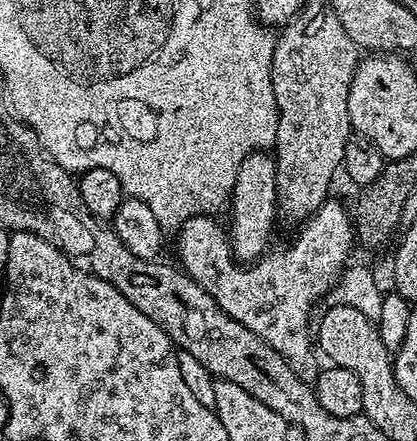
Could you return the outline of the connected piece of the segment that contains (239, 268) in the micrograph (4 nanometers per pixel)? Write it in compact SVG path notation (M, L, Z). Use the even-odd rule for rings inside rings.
M334 197L327 198L322 208L315 215L301 224L302 227L294 235L291 243L283 247L275 246L267 250L260 259L245 265L238 262L234 257L234 251L230 248L230 236L227 228L217 223L217 218L209 215L197 215L195 219L189 219L185 225L177 228L178 235L178 259L183 271L190 275L228 313L228 317L236 317L240 325L252 329L272 349L276 349L292 365L297 375L307 381L317 379L320 370L319 356L316 354L316 343L312 338L312 319L310 323L310 310L314 303L318 303L332 288L343 278L350 259L350 250L356 247L356 236L351 212L342 203L337 203Z

